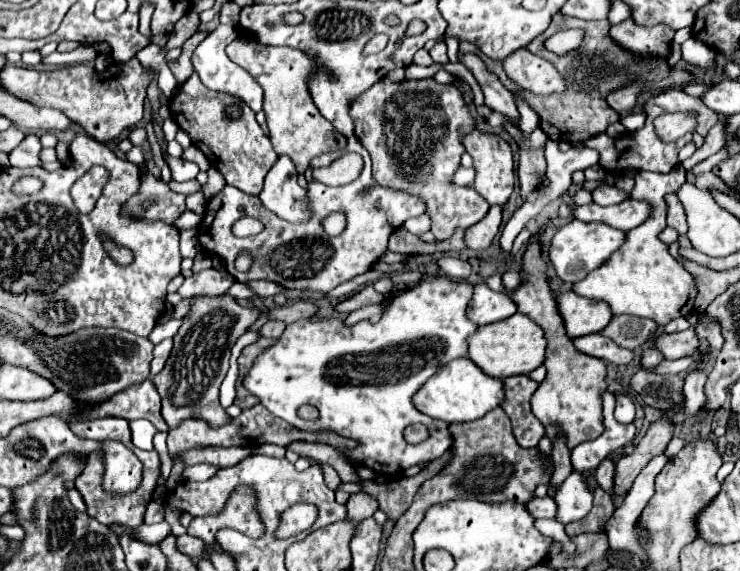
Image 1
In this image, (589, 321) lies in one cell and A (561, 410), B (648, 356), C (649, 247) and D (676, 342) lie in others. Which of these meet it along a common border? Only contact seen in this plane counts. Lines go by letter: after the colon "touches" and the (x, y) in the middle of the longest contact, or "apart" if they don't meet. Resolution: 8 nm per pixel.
A: touches (562, 317)
B: apart
C: touches (593, 298)
D: apart

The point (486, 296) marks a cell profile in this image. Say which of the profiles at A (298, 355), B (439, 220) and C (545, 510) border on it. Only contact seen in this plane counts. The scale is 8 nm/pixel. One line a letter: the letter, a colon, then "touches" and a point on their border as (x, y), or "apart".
A: touches (467, 308)
B: apart
C: apart

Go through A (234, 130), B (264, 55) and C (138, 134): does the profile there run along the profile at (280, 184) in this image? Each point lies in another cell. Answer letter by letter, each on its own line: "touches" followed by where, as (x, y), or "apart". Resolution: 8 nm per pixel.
A: touches (265, 174)
B: touches (292, 160)
C: apart

